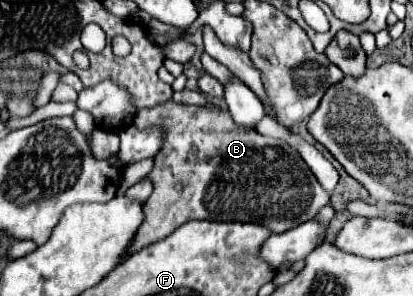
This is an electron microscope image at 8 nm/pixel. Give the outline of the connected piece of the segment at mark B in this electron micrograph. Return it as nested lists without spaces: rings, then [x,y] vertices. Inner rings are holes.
[[[168,101],[154,109],[140,109],[134,125],[140,129],[164,127],[164,147],[154,157],[154,169],[148,175],[154,191],[142,205],[144,221],[122,261],[138,249],[168,237],[192,219],[252,221],[268,227],[272,233],[284,233],[314,219],[328,205],[328,193],[302,161],[296,147],[238,127],[228,111],[214,105],[200,107]]]

